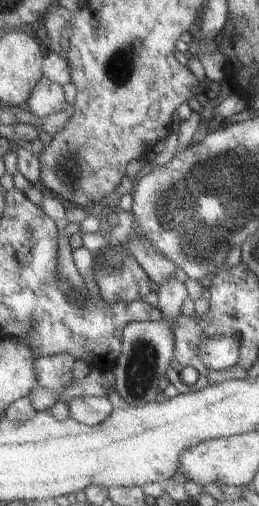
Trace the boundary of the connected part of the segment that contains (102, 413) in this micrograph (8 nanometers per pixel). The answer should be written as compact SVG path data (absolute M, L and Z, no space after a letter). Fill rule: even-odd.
M87 396L72 399L67 405L75 421L94 426L103 423L112 414L116 402L105 396Z

